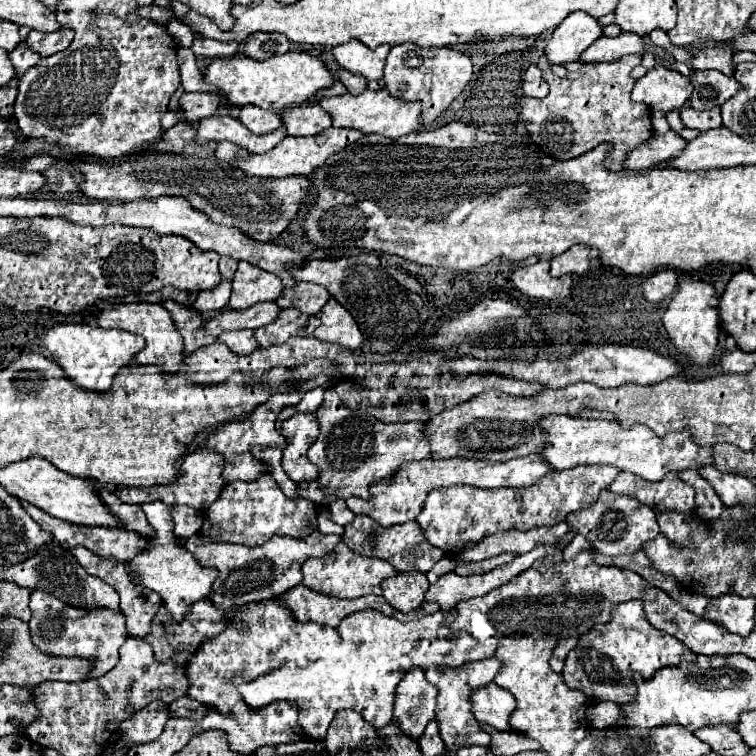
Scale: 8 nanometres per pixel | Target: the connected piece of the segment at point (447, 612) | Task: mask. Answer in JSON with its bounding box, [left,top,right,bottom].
[426,546,562,622]

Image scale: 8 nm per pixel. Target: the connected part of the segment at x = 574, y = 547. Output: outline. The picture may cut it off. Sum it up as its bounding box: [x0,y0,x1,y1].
[564,534,590,560]

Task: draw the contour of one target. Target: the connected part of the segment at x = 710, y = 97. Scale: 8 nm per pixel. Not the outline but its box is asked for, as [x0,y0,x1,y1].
[688,70,740,110]

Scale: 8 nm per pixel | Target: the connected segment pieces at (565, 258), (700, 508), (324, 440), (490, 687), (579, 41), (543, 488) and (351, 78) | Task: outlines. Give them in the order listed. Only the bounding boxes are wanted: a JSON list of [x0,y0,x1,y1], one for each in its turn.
[[552,244,592,276],[678,470,726,518],[298,388,430,506],[470,682,516,730],[546,12,602,64],[416,464,616,556],[338,70,368,94]]

